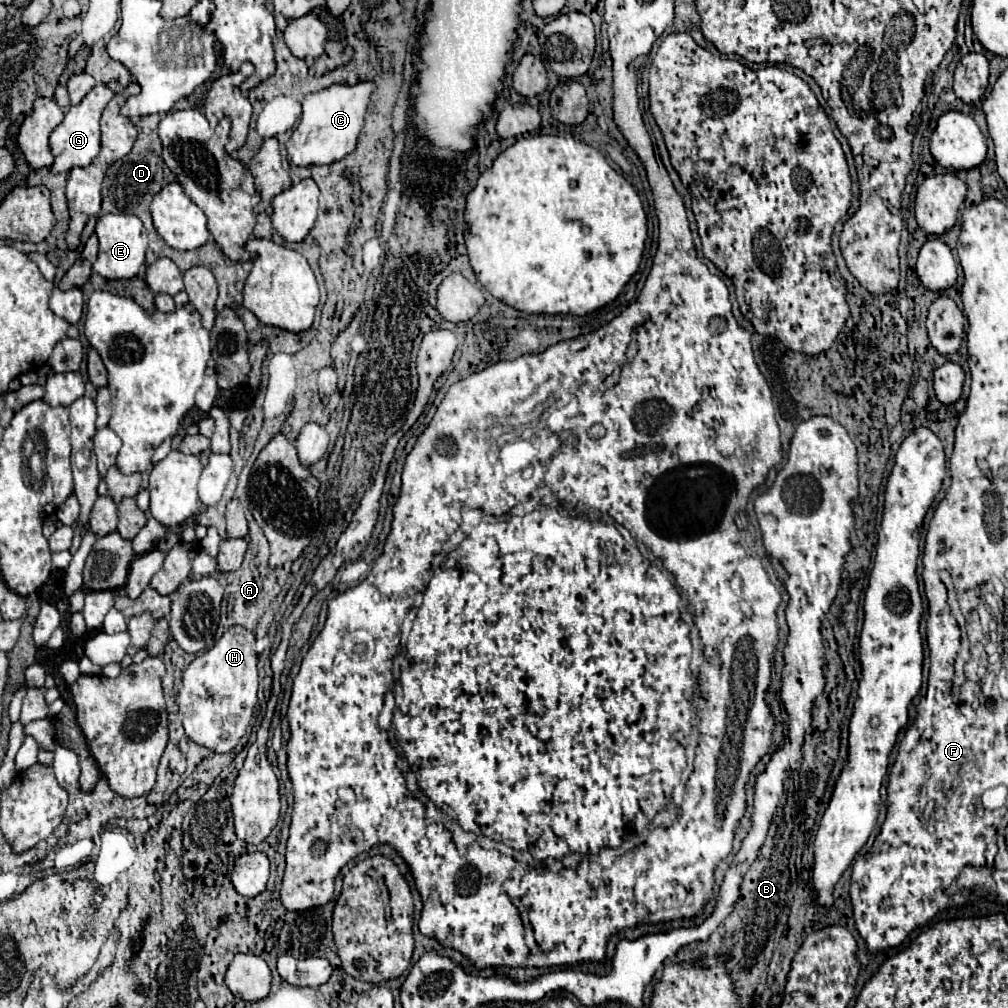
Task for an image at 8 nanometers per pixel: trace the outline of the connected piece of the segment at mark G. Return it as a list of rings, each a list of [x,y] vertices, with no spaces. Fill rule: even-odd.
[[[97,84],[77,106],[71,106],[65,114],[65,120],[51,132],[49,148],[53,152],[53,164],[49,168],[51,174],[65,174],[75,166],[87,166],[93,162],[93,158],[99,154],[101,146],[101,130],[99,130],[99,118],[107,102],[113,98],[113,92],[105,84]]]

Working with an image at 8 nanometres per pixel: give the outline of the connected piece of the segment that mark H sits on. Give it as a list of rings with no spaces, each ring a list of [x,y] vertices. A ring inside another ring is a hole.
[[[233,626],[213,648],[197,656],[183,674],[183,686],[177,700],[185,734],[213,752],[231,752],[247,730],[257,704],[257,688],[255,634],[247,628]]]

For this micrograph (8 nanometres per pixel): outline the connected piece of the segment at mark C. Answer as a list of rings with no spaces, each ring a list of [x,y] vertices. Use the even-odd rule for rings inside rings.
[[[365,80],[353,86],[349,84],[331,84],[319,92],[305,96],[303,116],[297,128],[293,130],[287,142],[289,162],[295,166],[313,166],[313,164],[333,164],[357,148],[361,128],[365,124],[365,112],[375,92],[375,82]]]

